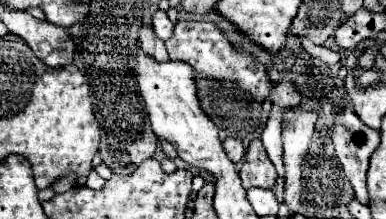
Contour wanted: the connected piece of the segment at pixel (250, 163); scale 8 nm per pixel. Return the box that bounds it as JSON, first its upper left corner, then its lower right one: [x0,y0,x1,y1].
[240,139,278,189]

